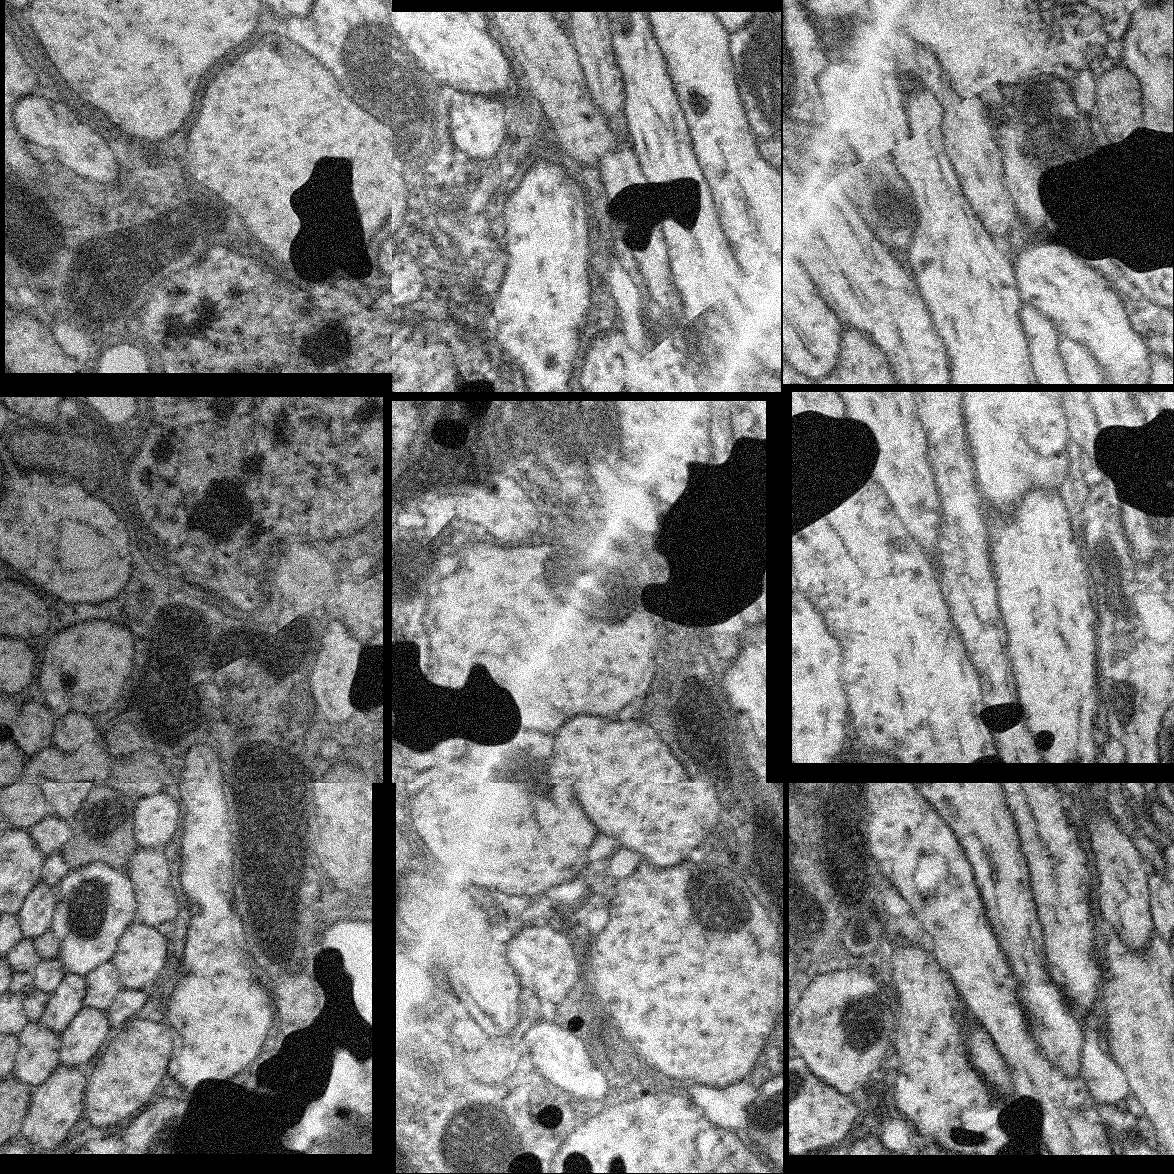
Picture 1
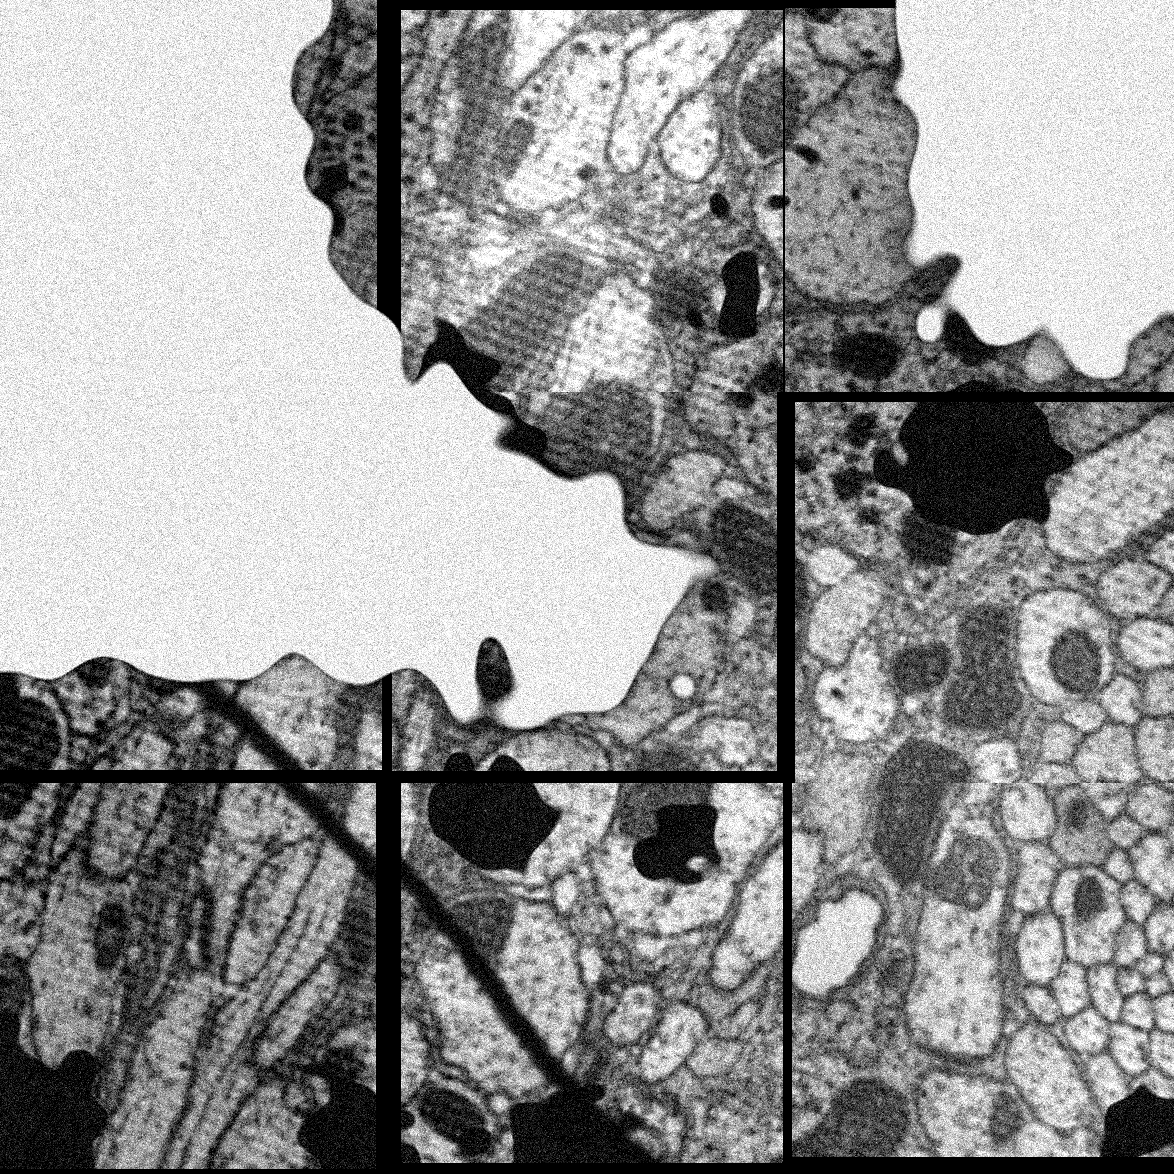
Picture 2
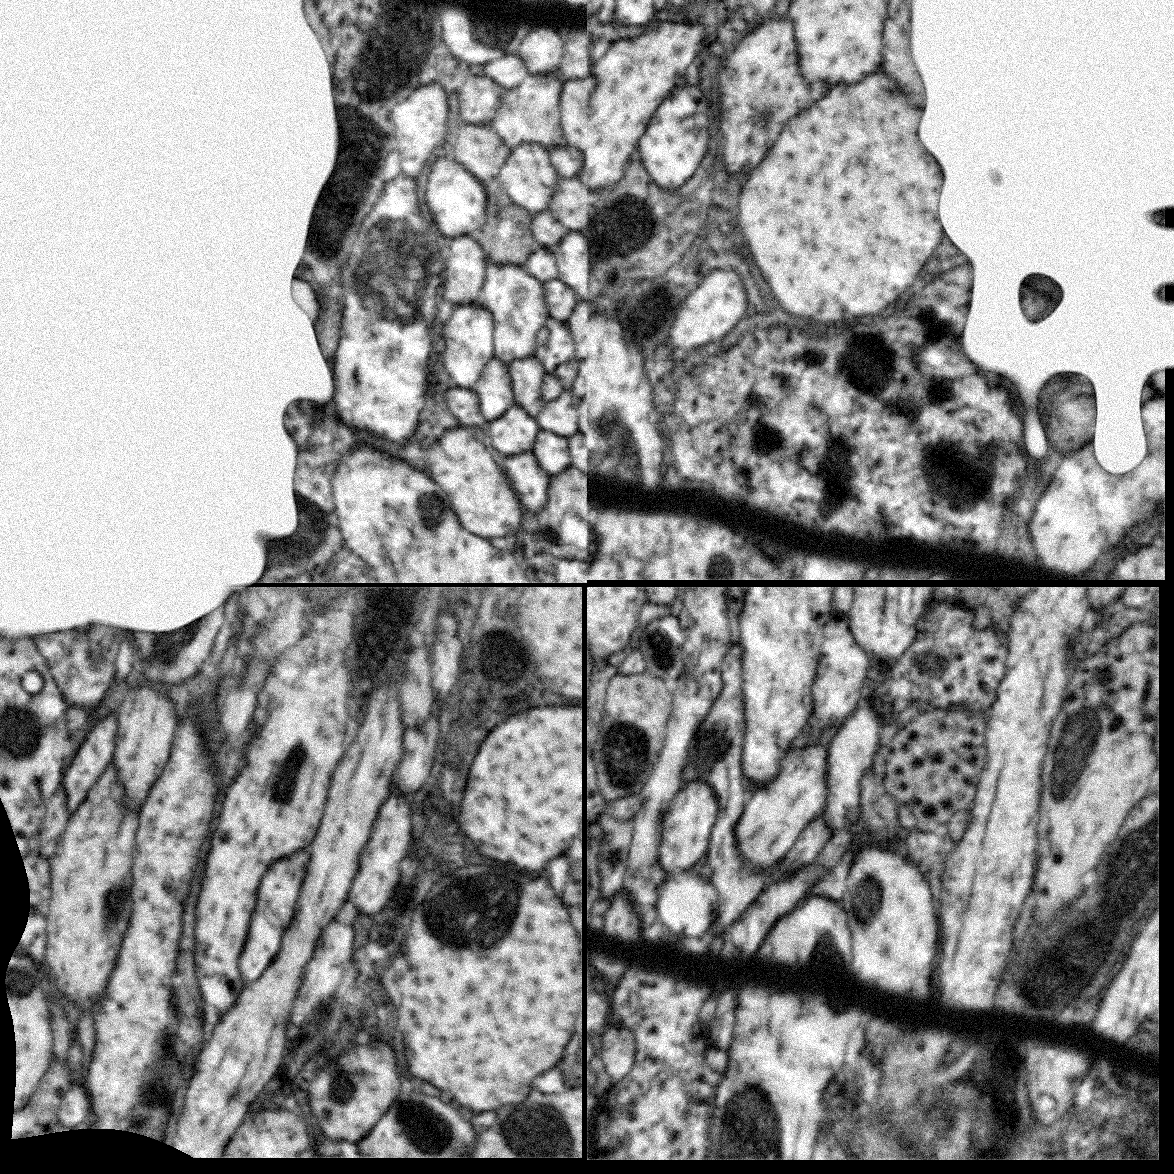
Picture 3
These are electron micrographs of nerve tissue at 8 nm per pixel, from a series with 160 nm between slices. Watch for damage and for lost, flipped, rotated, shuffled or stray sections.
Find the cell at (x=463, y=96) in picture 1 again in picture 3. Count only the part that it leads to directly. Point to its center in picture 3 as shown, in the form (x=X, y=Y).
(x=674, y=139)

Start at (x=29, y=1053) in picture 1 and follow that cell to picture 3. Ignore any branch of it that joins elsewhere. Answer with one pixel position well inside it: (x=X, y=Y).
(x=550, y=452)

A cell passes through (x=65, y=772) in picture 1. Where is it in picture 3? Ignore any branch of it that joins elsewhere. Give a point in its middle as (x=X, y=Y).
(x=531, y=113)

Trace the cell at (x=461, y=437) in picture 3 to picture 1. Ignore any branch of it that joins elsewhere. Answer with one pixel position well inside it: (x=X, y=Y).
(x=129, y=1074)

